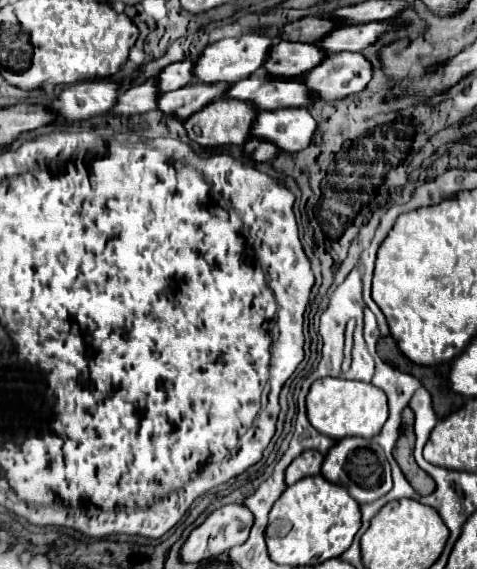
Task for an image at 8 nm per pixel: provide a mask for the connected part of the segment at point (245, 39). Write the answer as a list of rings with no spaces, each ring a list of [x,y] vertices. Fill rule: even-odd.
[[[259,29],[249,31],[237,39],[221,39],[205,47],[193,65],[193,77],[201,83],[235,83],[249,77],[255,69],[263,65],[271,49],[271,37],[261,35]]]

